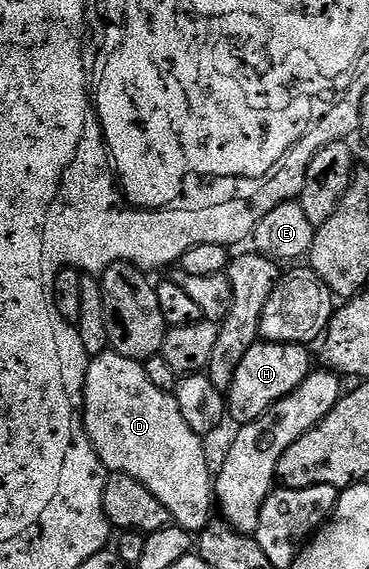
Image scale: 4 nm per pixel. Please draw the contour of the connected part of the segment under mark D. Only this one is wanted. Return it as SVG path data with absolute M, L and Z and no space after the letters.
M110 349L94 356L87 365L87 376L85 377L85 385L83 386L82 412L83 427L87 430L89 441L97 453L97 457L102 461L104 468L108 472L116 471L117 473L125 473L129 477L133 477L133 481L141 481L141 485L145 485L145 489L149 489L149 493L153 493L153 497L157 497L157 501L161 501L161 505L165 505L165 509L171 514L174 526L184 527L186 531L198 533L212 522L213 467L207 464L207 451L203 448L204 440L197 433L193 433L193 429L189 429L189 425L185 425L185 417L181 417L181 409L177 405L175 398L161 393L161 389L157 389L157 385L153 385L153 381L149 381L149 377L145 377L145 366L140 360L121 357L116 351Z

